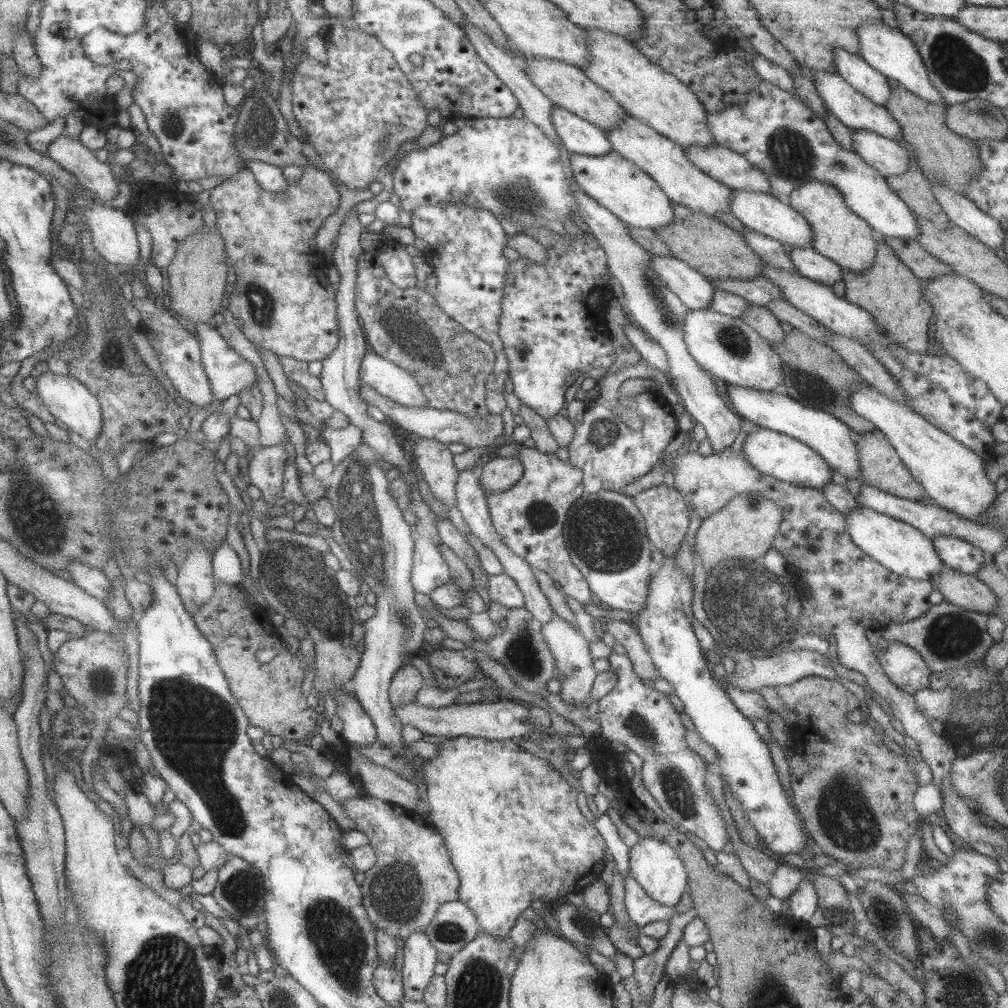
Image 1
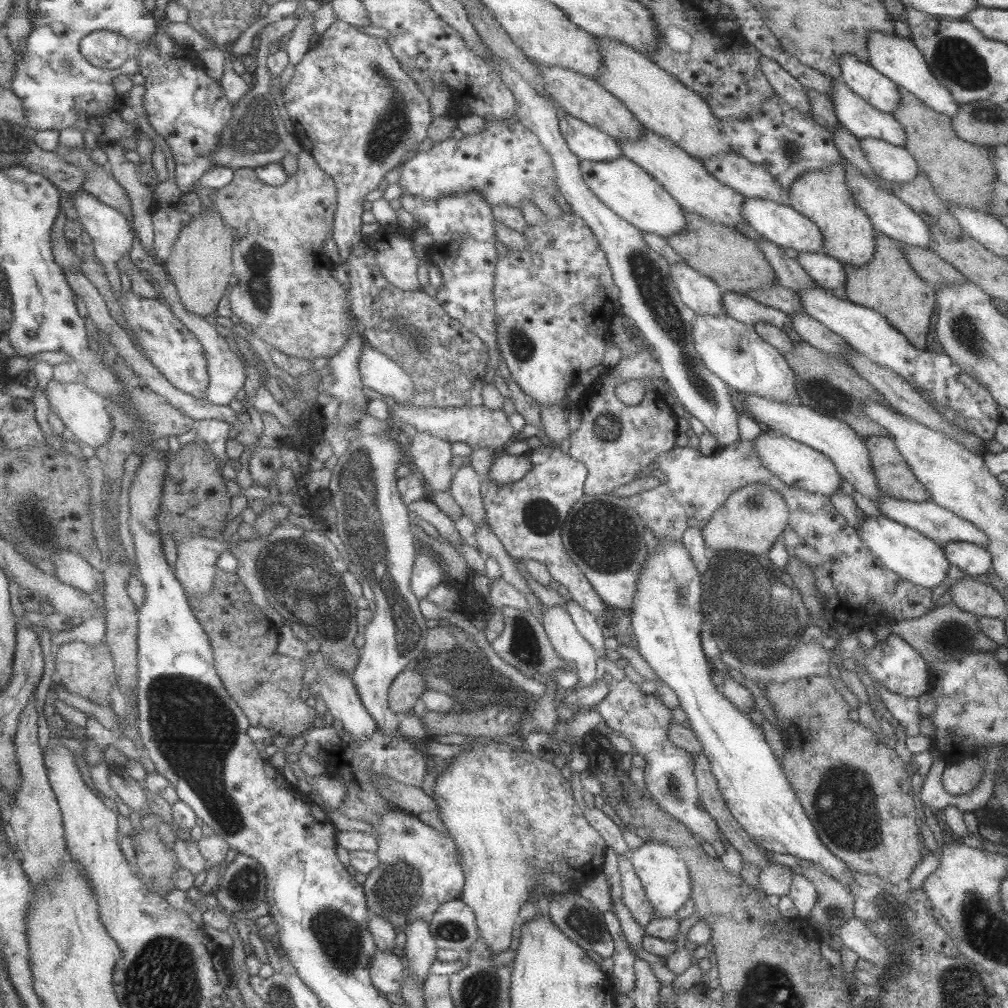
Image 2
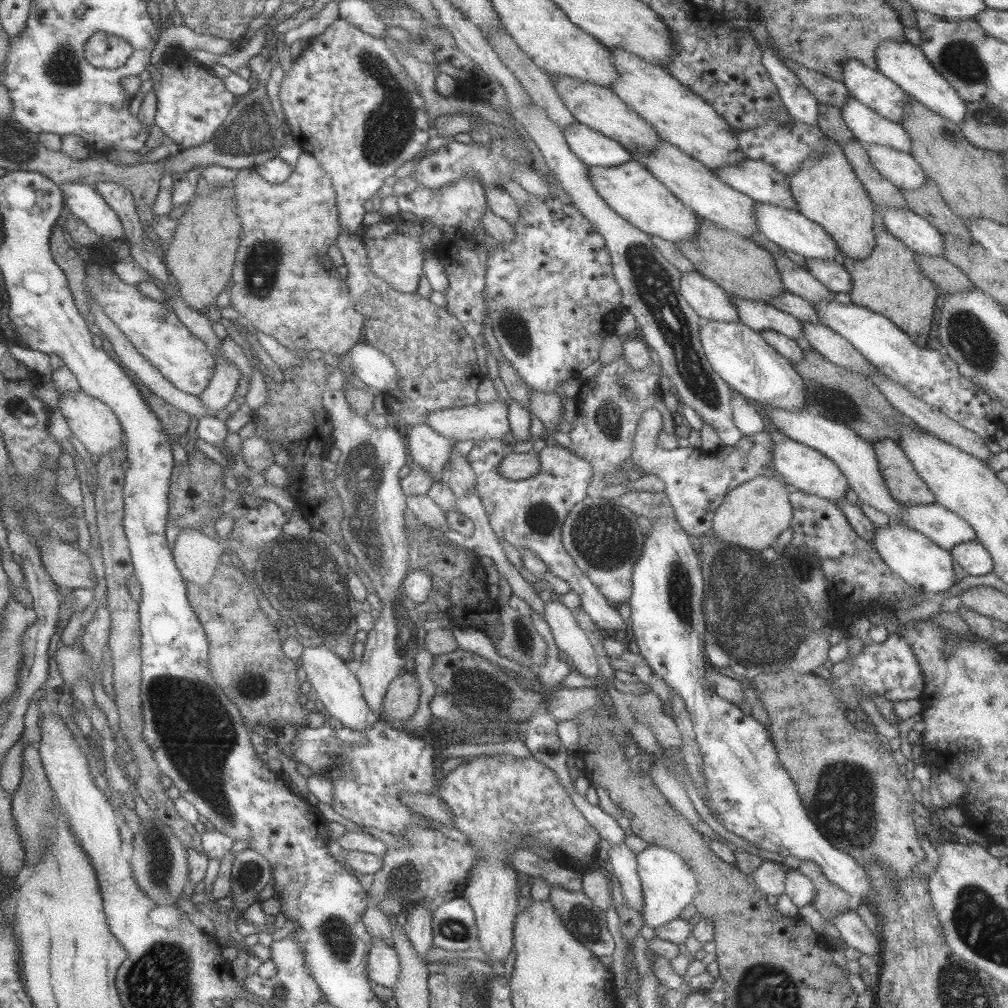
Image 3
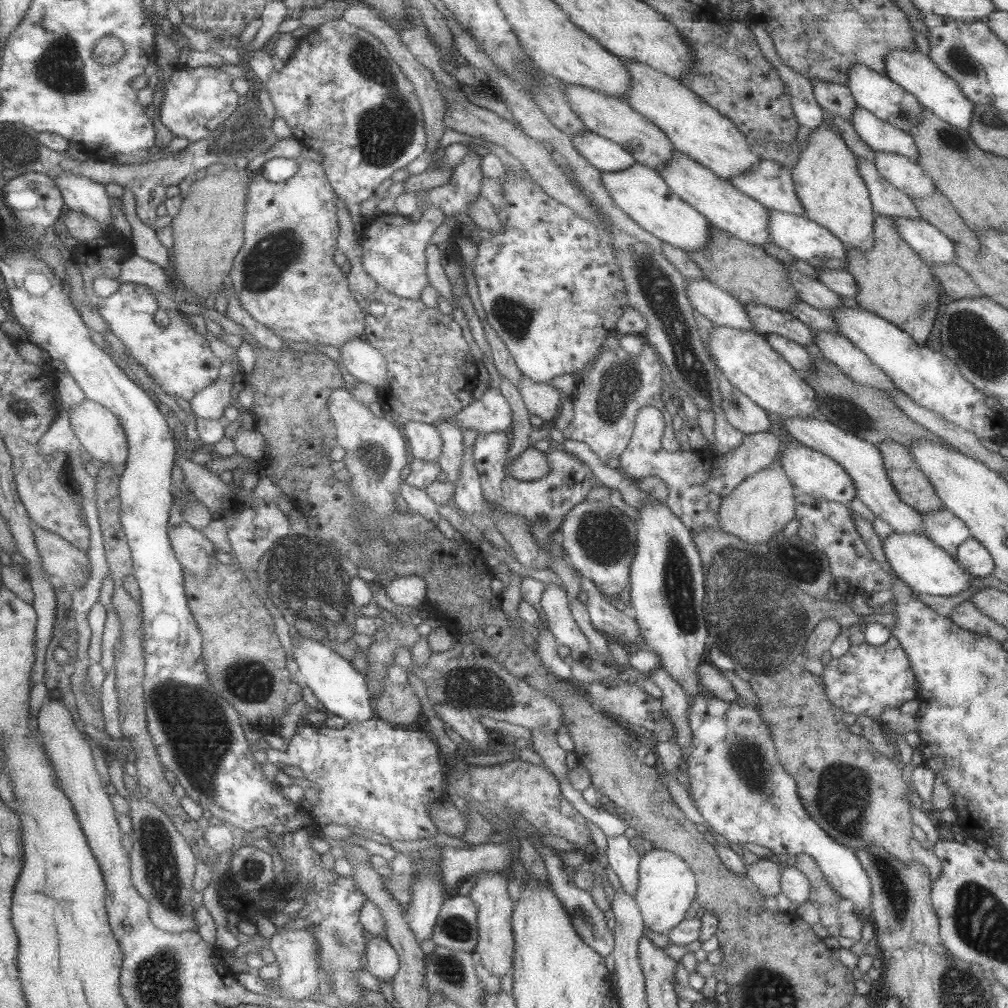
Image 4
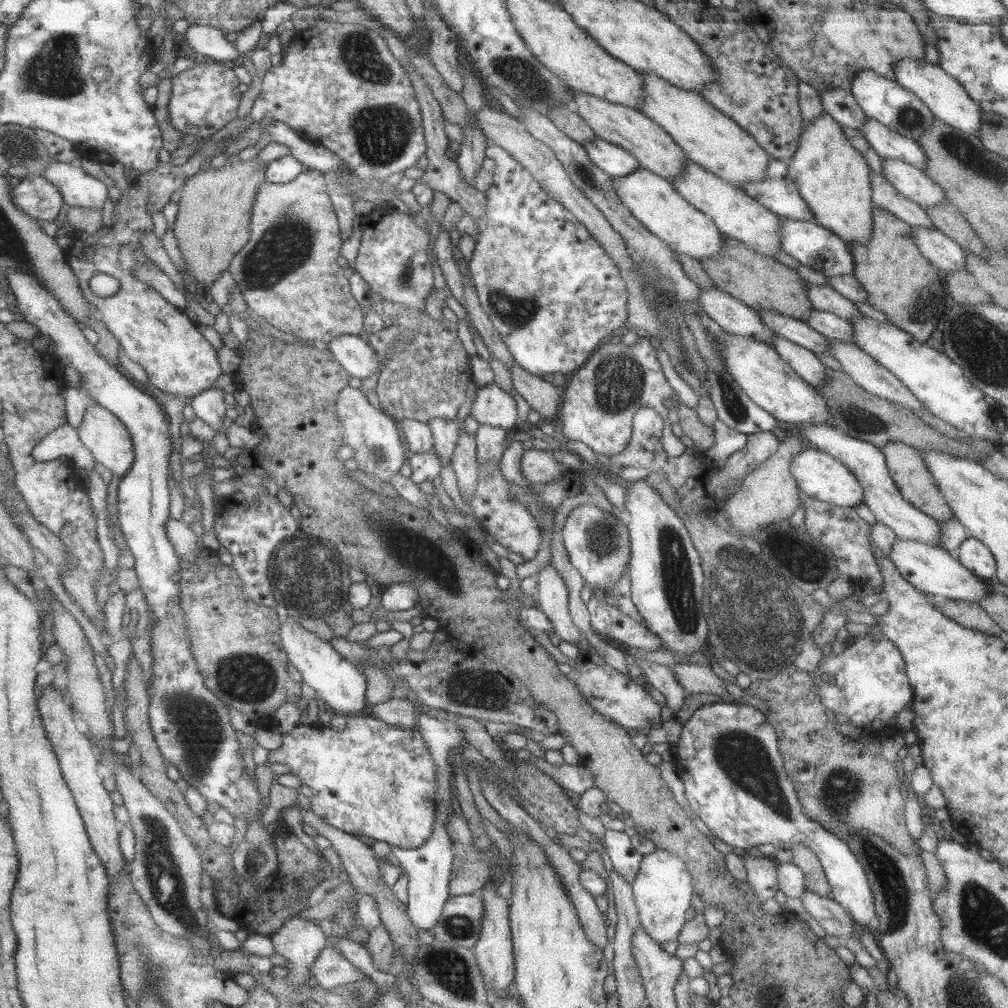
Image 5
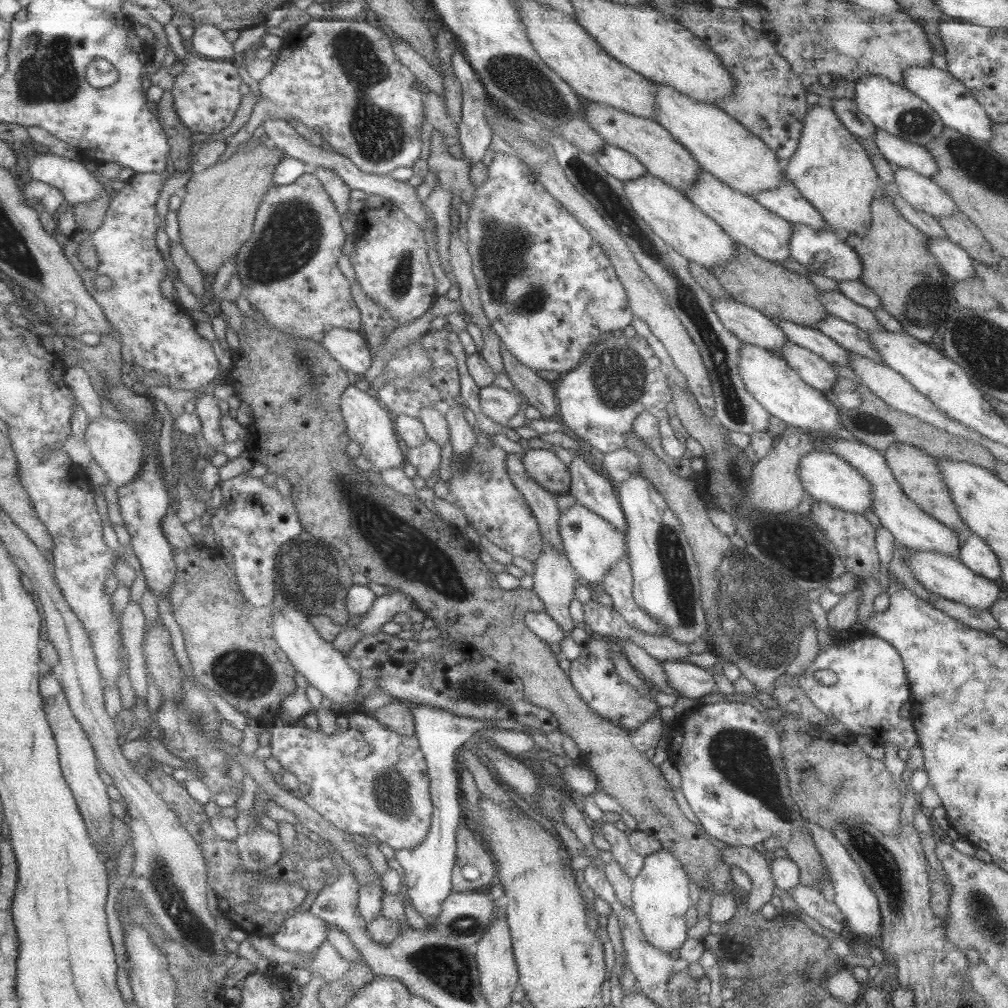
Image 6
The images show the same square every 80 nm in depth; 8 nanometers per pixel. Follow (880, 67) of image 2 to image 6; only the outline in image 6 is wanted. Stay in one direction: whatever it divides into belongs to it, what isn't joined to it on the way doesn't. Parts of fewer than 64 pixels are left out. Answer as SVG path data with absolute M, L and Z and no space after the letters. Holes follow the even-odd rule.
M933 65L909 66L903 69L903 87L930 106L945 127L956 130L975 141L988 143L991 140L991 120L987 113L968 93L965 86L952 78L946 70L935 68Z

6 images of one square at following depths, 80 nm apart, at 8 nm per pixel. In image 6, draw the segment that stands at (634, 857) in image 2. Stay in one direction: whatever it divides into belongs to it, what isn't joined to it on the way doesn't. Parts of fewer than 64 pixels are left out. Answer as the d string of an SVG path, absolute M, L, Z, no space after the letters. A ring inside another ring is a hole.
M659 849L644 857L641 870L632 878L631 908L641 932L648 943L666 953L678 949L686 939L687 928L683 916L691 906L687 895L688 877L681 863L670 852Z

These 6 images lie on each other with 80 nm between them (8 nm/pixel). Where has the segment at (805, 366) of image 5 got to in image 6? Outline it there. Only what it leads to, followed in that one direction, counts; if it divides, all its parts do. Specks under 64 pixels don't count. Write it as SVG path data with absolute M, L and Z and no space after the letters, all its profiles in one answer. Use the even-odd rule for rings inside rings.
M785 341L778 354L803 382L821 392L829 390L839 376L824 358L792 342Z

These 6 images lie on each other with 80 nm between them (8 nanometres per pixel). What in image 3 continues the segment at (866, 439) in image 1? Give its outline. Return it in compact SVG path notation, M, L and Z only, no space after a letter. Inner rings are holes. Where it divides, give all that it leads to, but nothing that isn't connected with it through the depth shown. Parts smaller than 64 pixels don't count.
M880 438L870 445L874 448L883 485L891 498L901 505L935 503L932 492L919 478L898 443L890 438Z

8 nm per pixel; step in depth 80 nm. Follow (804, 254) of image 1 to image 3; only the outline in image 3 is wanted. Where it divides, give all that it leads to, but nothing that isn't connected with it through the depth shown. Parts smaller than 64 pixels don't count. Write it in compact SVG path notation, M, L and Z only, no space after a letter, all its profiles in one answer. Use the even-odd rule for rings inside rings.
M805 259L808 273L814 276L832 294L849 294L851 290L850 274L841 263L833 259Z

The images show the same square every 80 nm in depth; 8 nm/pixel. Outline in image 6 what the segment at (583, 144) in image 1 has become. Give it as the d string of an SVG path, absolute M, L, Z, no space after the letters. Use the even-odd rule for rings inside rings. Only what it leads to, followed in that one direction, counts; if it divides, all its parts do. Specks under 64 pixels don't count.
M605 143L603 148L593 152L593 156L607 174L621 182L627 179L633 180L646 171L637 159L617 146Z

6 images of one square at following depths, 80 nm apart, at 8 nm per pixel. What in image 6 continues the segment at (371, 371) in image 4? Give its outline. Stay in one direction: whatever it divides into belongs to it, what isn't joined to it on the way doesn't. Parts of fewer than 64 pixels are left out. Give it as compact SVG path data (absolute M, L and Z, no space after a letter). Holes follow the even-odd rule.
M333 328L319 342L324 349L357 381L371 366L372 347L360 331Z

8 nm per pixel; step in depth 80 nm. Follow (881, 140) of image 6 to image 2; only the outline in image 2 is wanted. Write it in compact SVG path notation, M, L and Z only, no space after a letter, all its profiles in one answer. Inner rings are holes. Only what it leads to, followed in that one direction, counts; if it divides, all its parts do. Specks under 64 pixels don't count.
M839 80L833 81L828 98L838 124L844 126L858 140L875 138L893 146L905 146L906 136L899 122L892 115L873 108Z

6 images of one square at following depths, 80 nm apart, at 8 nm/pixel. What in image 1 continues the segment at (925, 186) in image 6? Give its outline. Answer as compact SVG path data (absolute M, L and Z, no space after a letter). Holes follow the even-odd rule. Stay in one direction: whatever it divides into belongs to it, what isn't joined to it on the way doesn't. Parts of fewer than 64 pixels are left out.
M865 129L850 130L850 137L853 151L882 177L898 175L907 170L907 163L911 160L897 142Z

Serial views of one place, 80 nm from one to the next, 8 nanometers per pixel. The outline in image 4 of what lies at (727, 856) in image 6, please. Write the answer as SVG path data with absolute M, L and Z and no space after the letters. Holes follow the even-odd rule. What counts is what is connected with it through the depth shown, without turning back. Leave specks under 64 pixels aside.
M772 856L760 858L749 865L745 875L764 896L775 896L780 892L780 874L783 864Z

